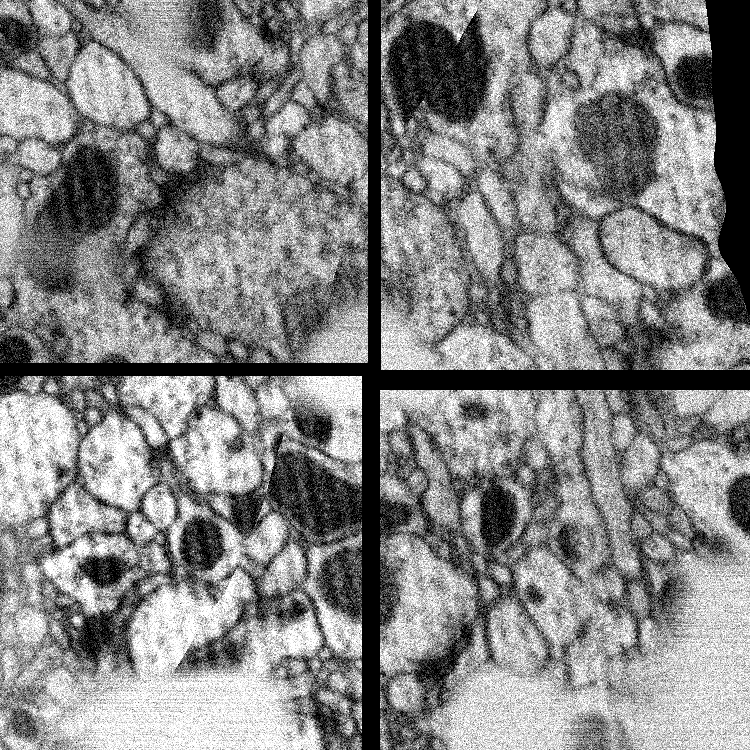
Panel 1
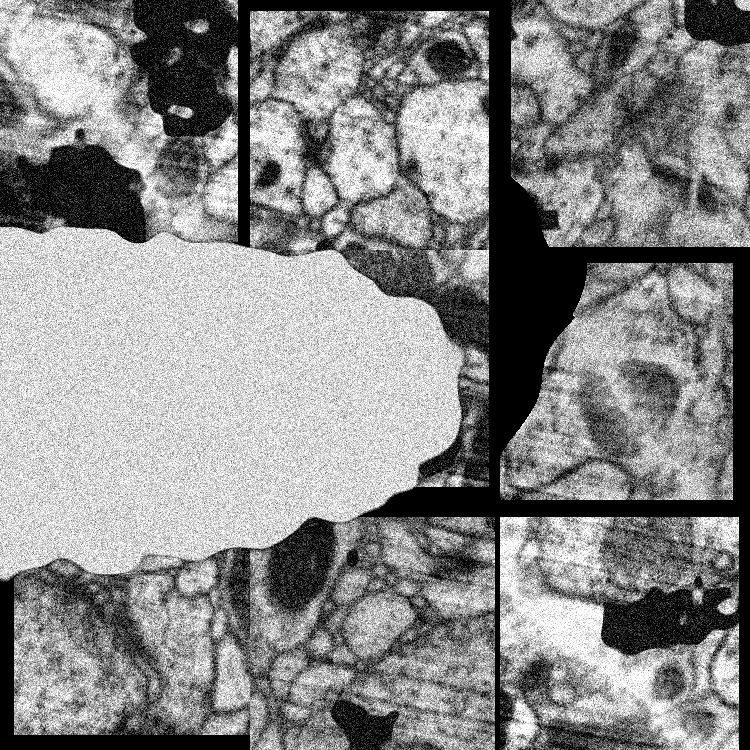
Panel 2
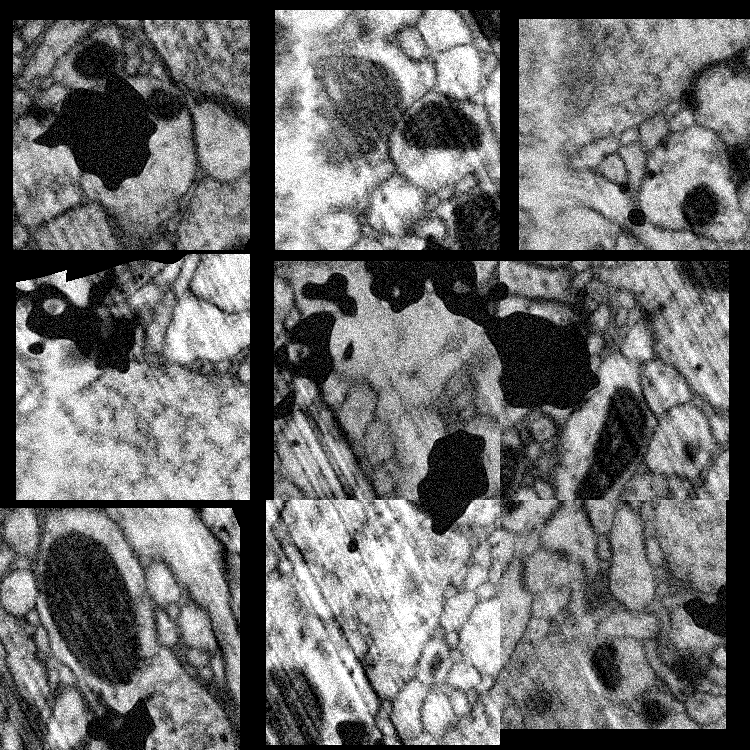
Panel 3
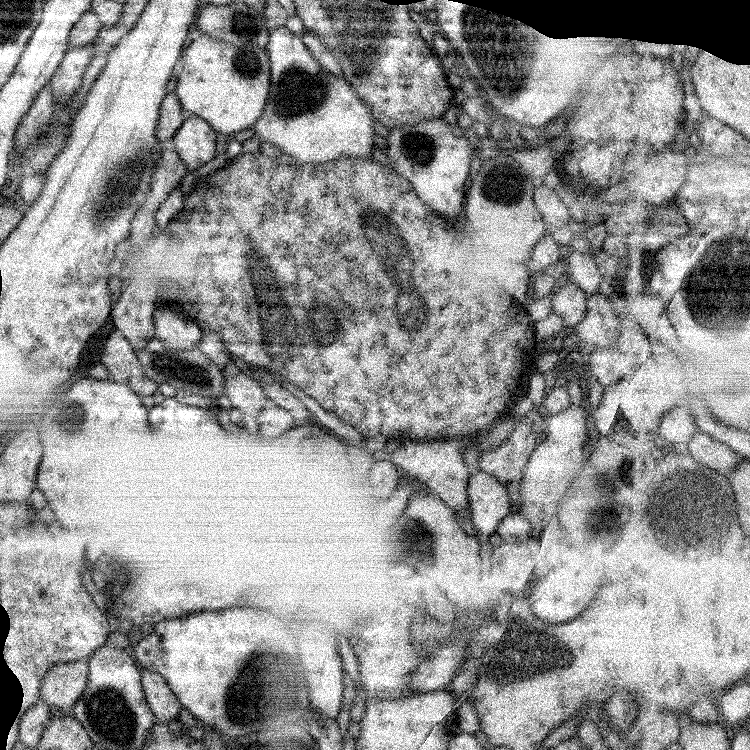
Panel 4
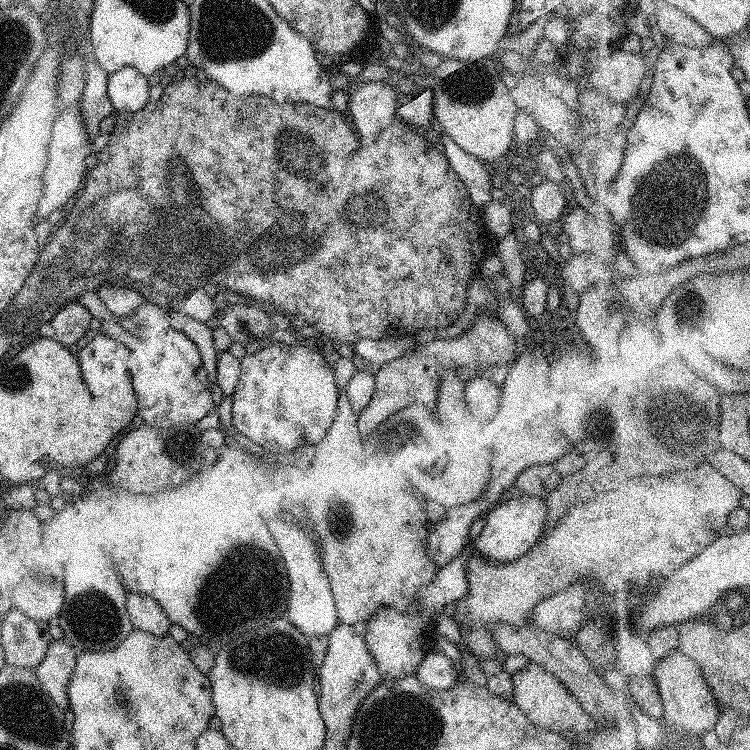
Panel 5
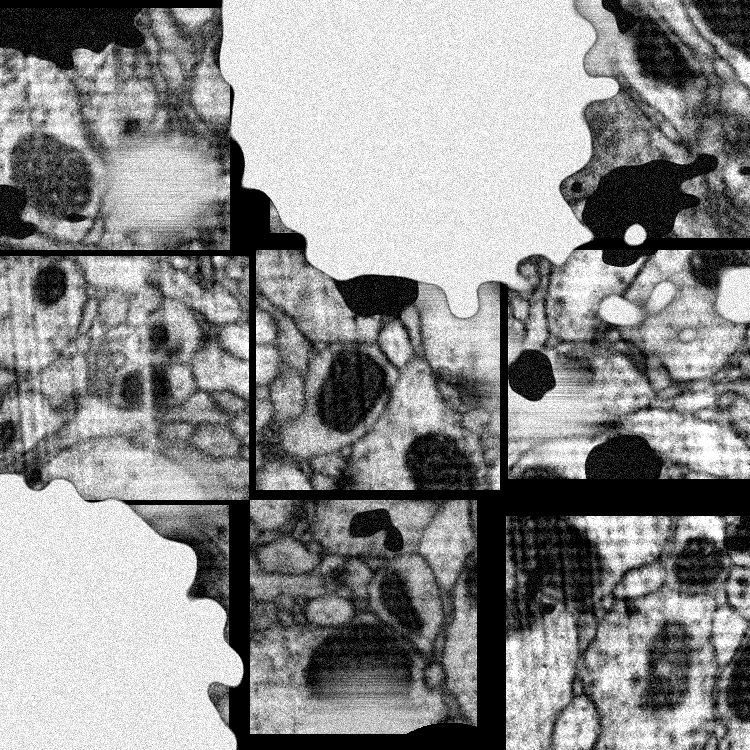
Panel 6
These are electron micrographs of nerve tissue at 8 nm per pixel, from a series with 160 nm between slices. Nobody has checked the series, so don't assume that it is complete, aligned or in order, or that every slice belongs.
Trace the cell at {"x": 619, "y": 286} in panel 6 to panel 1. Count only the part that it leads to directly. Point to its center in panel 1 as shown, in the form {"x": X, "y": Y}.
{"x": 119, "y": 467}

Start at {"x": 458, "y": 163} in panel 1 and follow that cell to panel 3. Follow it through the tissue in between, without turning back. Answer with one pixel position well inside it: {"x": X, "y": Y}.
{"x": 406, "y": 723}

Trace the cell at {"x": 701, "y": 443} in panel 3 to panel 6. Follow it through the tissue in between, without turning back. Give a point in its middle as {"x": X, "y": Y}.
{"x": 728, "y": 630}

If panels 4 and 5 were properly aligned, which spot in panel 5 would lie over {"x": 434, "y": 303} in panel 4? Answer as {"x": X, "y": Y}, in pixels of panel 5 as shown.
{"x": 402, "y": 208}

